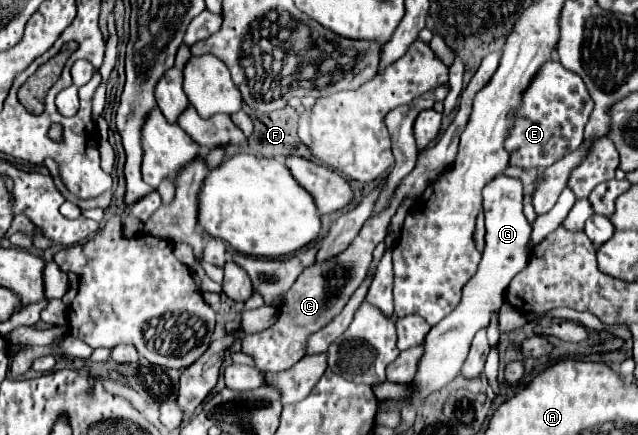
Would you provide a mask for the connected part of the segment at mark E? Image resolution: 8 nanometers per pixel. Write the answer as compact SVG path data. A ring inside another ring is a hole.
M546 61L546 65L538 69L534 81L526 87L522 105L512 117L510 135L504 141L504 149L510 153L510 165L542 171L566 153L578 149L584 139L584 125L590 111L592 99L584 81L576 73L564 69L560 61Z

